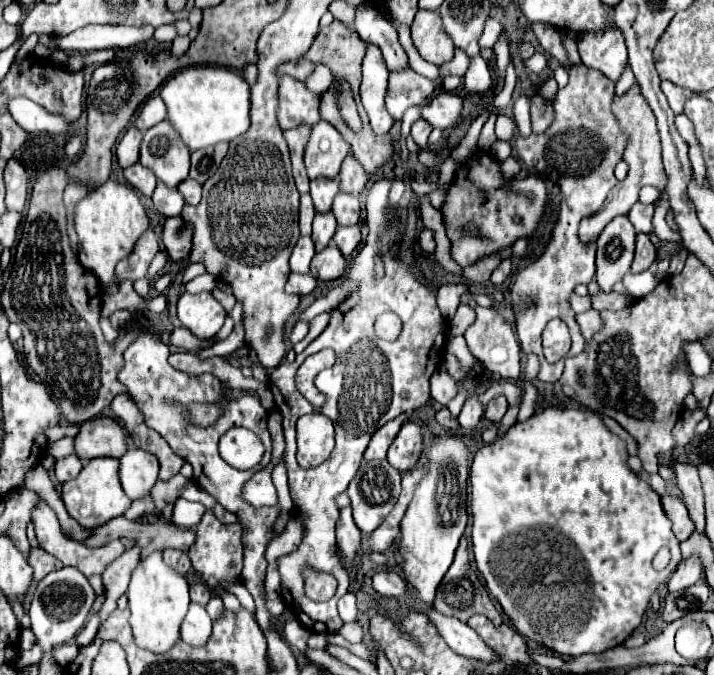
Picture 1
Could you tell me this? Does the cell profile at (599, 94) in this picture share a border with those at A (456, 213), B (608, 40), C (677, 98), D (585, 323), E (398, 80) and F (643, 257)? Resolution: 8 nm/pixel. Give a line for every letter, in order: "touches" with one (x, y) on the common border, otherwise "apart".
A: touches (541, 177)
B: touches (599, 71)
C: apart
D: touches (579, 328)
E: apart
F: apart

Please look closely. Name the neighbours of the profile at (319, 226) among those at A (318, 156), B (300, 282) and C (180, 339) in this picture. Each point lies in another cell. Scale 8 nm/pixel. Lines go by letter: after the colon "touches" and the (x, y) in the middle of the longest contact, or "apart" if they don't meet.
A: apart
B: apart
C: apart

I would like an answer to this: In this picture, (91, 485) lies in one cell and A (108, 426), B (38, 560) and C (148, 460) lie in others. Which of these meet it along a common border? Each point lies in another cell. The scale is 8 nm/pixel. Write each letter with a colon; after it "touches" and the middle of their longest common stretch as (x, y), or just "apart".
A: touches (94, 458)
B: apart
C: touches (120, 482)

